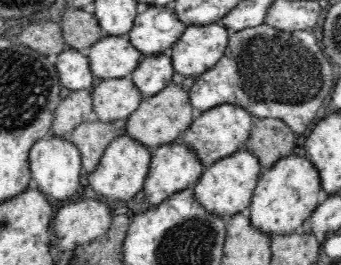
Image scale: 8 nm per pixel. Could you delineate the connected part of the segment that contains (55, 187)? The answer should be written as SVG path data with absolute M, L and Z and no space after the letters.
M61 137L39 139L31 147L28 160L30 162L30 176L38 184L37 188L50 195L53 201L60 203L63 199L69 199L77 193L81 181L82 156L73 141L67 141L67 139L61 139Z

